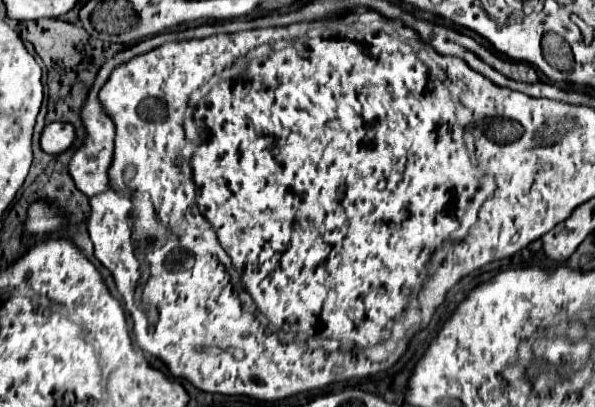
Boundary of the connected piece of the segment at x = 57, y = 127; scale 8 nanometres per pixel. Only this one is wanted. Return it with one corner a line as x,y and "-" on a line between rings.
49,123
41,133
41,149
49,155
65,151
75,139
75,129
69,123

